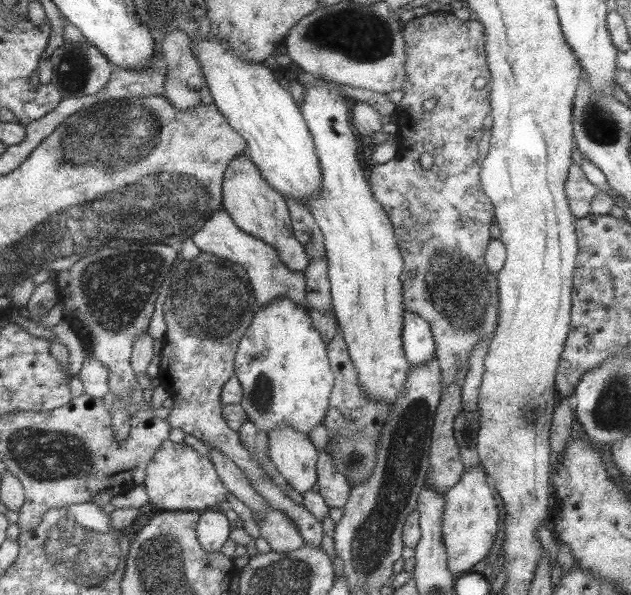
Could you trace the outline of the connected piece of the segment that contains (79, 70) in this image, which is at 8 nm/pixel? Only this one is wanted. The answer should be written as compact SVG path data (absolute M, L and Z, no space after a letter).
M64 40L63 44L56 48L50 56L52 61L52 83L61 91L62 98L92 95L99 92L108 81L112 70L115 68L100 53L100 50L88 42L68 42Z

